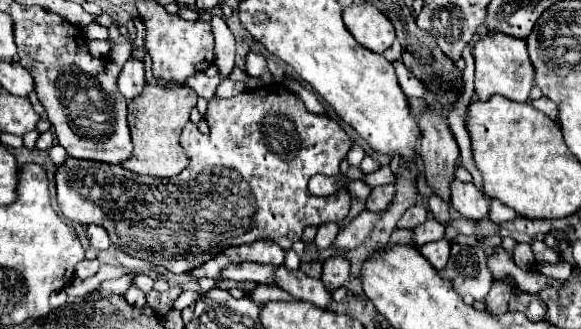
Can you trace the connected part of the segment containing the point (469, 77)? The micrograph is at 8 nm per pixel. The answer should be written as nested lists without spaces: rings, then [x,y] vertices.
[[[466,46],[462,52],[462,58],[466,63],[466,67],[462,72],[464,87],[461,90],[458,102],[453,106],[453,109],[448,111],[447,118],[450,129],[456,139],[460,149],[461,163],[467,169],[472,177],[473,183],[478,189],[482,187],[482,176],[477,169],[471,152],[471,142],[467,130],[464,126],[464,117],[466,109],[470,103],[470,98],[474,93],[474,74],[475,65],[472,49]]]

